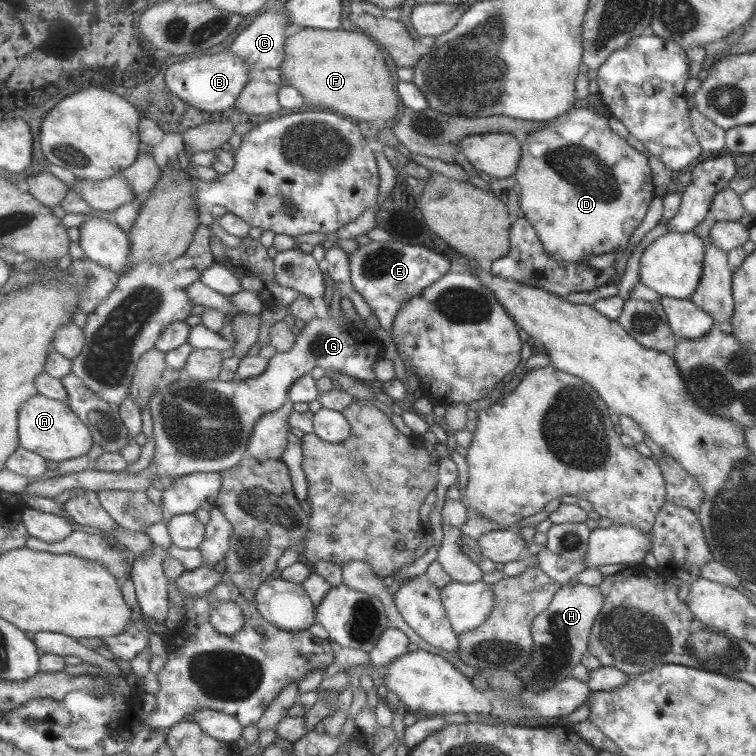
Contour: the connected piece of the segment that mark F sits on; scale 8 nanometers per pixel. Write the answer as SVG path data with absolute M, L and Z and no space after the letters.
M300 29L297 34L291 35L285 41L286 57L279 70L286 84L294 86L304 96L306 108L316 106L324 110L334 110L352 120L373 121L379 125L387 125L397 116L401 97L398 88L395 88L391 80L391 70L385 62L383 49L373 37L361 30Z

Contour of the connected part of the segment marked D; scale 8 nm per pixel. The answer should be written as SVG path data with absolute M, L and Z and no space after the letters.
M587 104L580 108L572 107L562 116L558 116L543 124L543 129L537 129L537 131L527 135L527 138L520 145L521 154L518 158L516 169L512 174L516 180L516 189L519 190L518 202L524 217L535 229L543 250L555 260L585 265L586 260L591 255L602 255L605 253L618 254L619 252L623 252L628 238L631 236L633 230L639 226L641 220L643 220L647 206L649 206L649 202L654 197L654 186L651 178L651 169L647 162L647 155L641 154L638 150L629 146L626 139L614 134L608 127L607 119L608 116L601 114L601 112L596 112Z

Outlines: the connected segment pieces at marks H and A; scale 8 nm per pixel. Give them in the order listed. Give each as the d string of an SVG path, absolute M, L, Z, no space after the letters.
M577 583L574 586L565 584L555 591L549 605L543 612L537 614L530 624L530 635L532 638L532 649L527 662L514 675L522 684L522 692L526 694L537 694L542 690L553 688L555 682L571 677L571 669L580 662L585 652L588 652L588 636L594 621L594 616L603 606L603 595L597 586L587 586Z
M43 394L29 398L29 402L20 408L19 430L20 446L57 463L87 455L95 443L91 429L69 405Z

